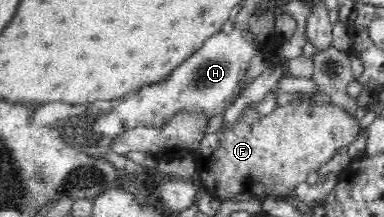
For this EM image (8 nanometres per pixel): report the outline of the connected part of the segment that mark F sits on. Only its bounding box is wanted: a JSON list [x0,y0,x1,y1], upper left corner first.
[194,102,361,200]

